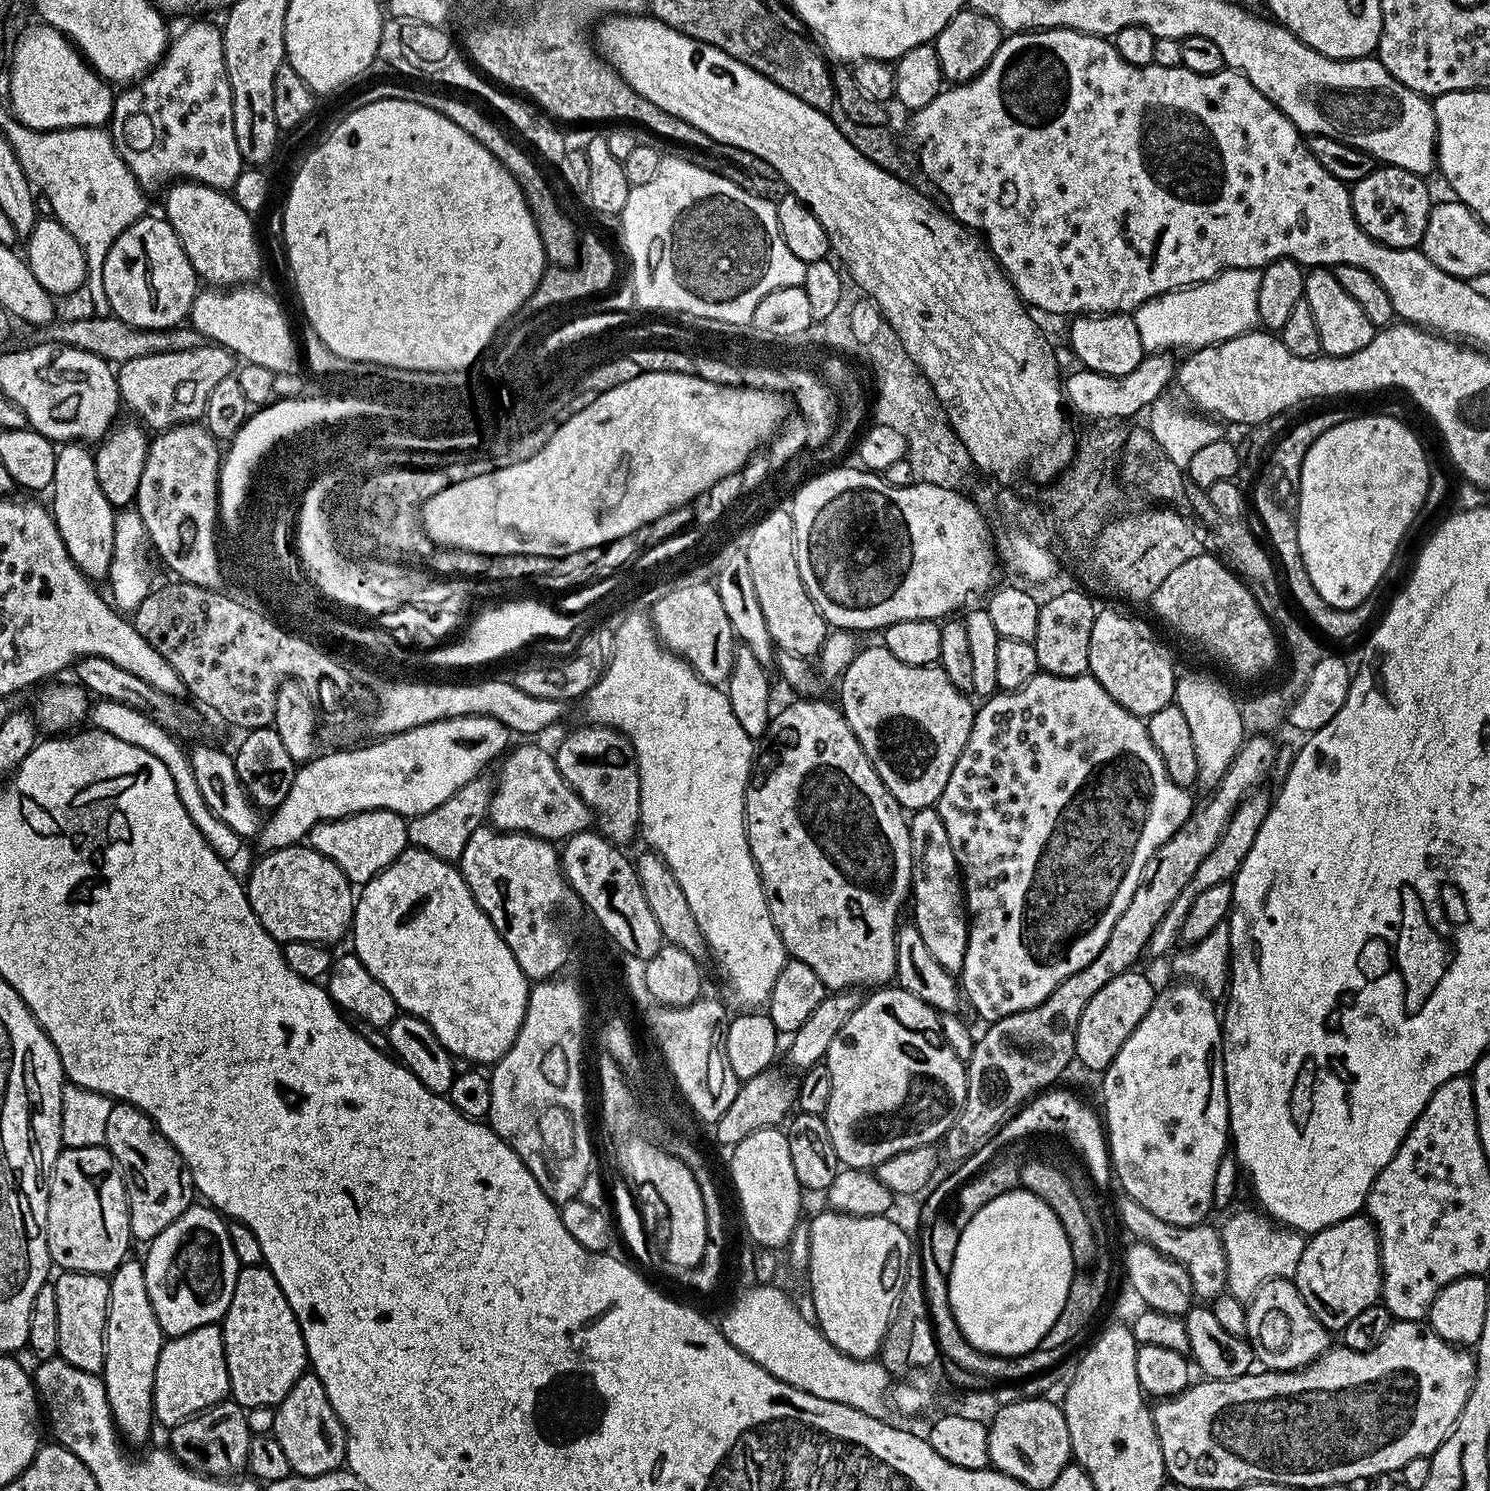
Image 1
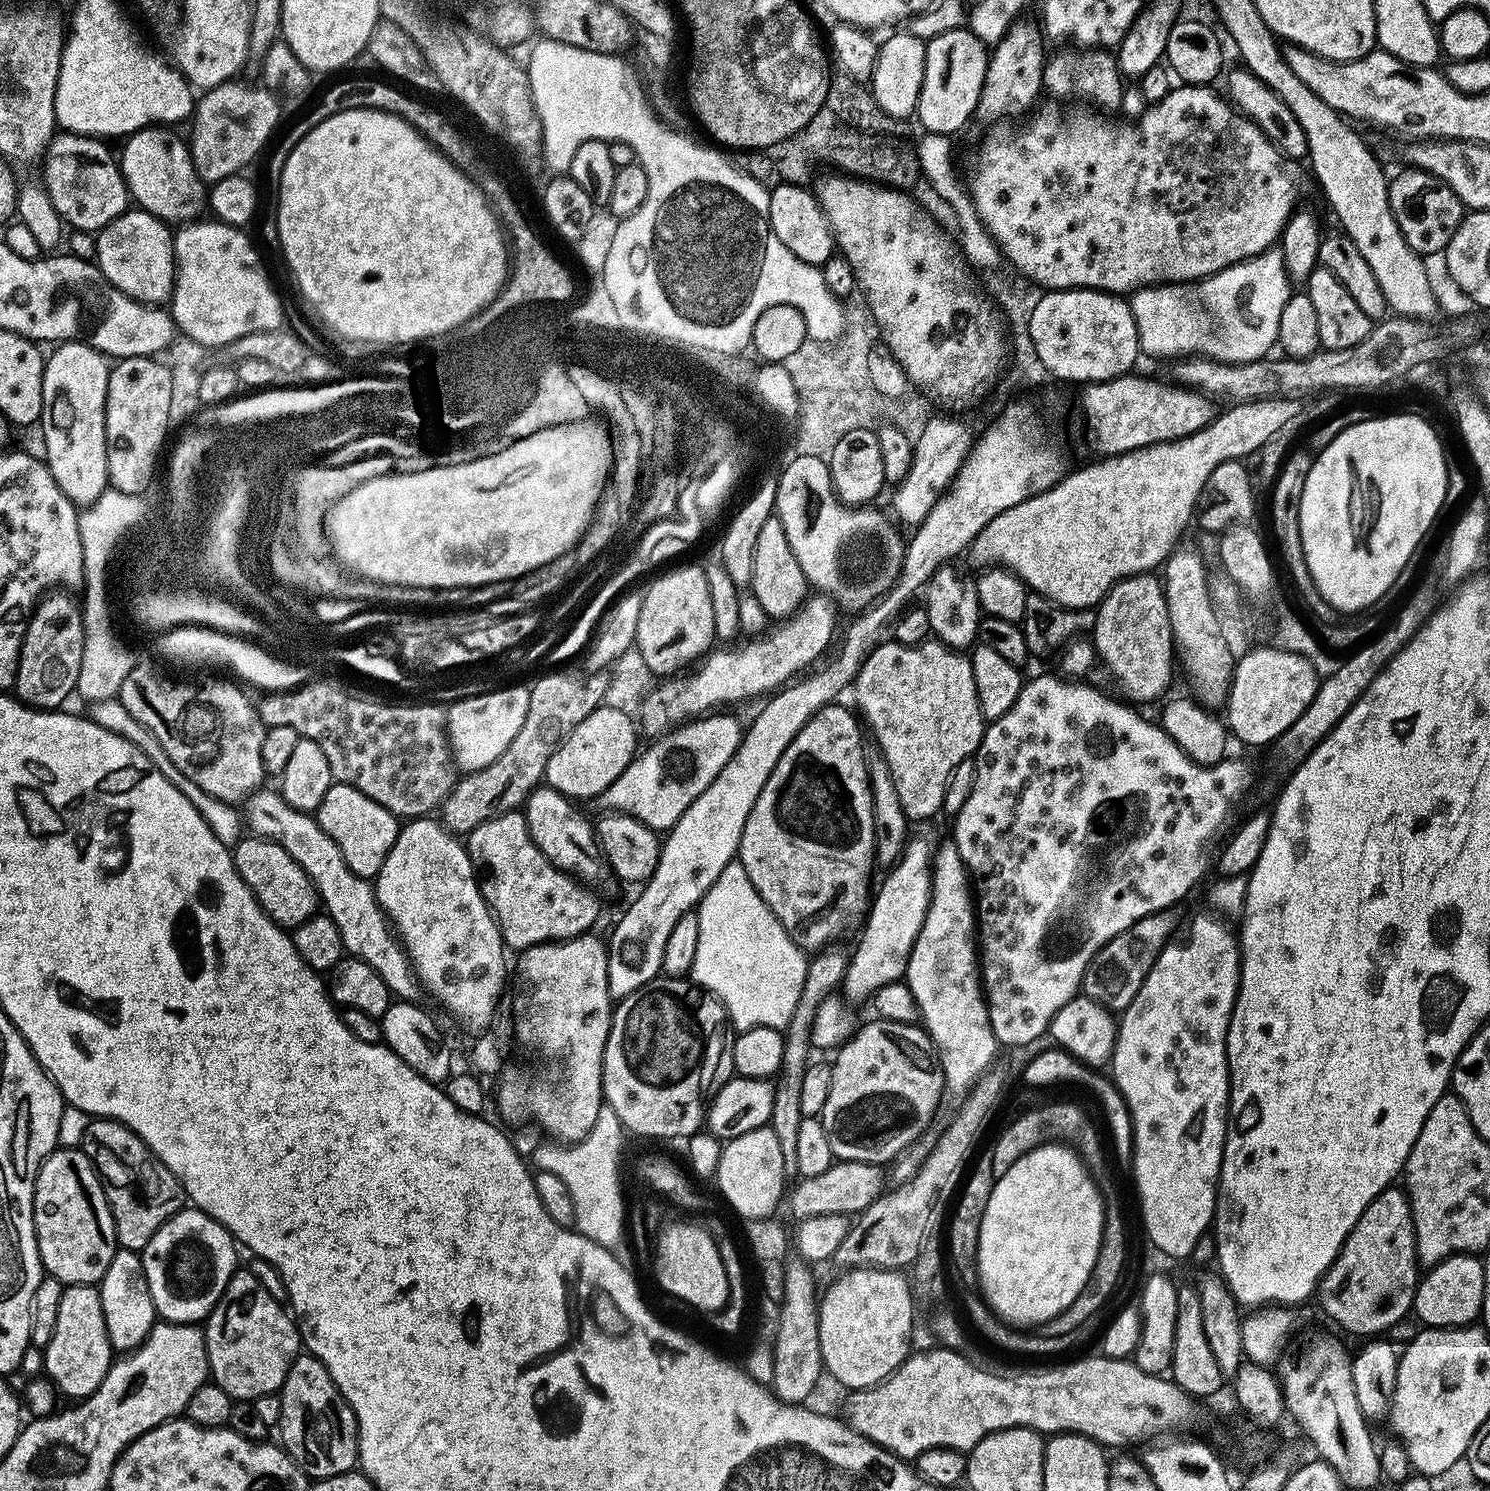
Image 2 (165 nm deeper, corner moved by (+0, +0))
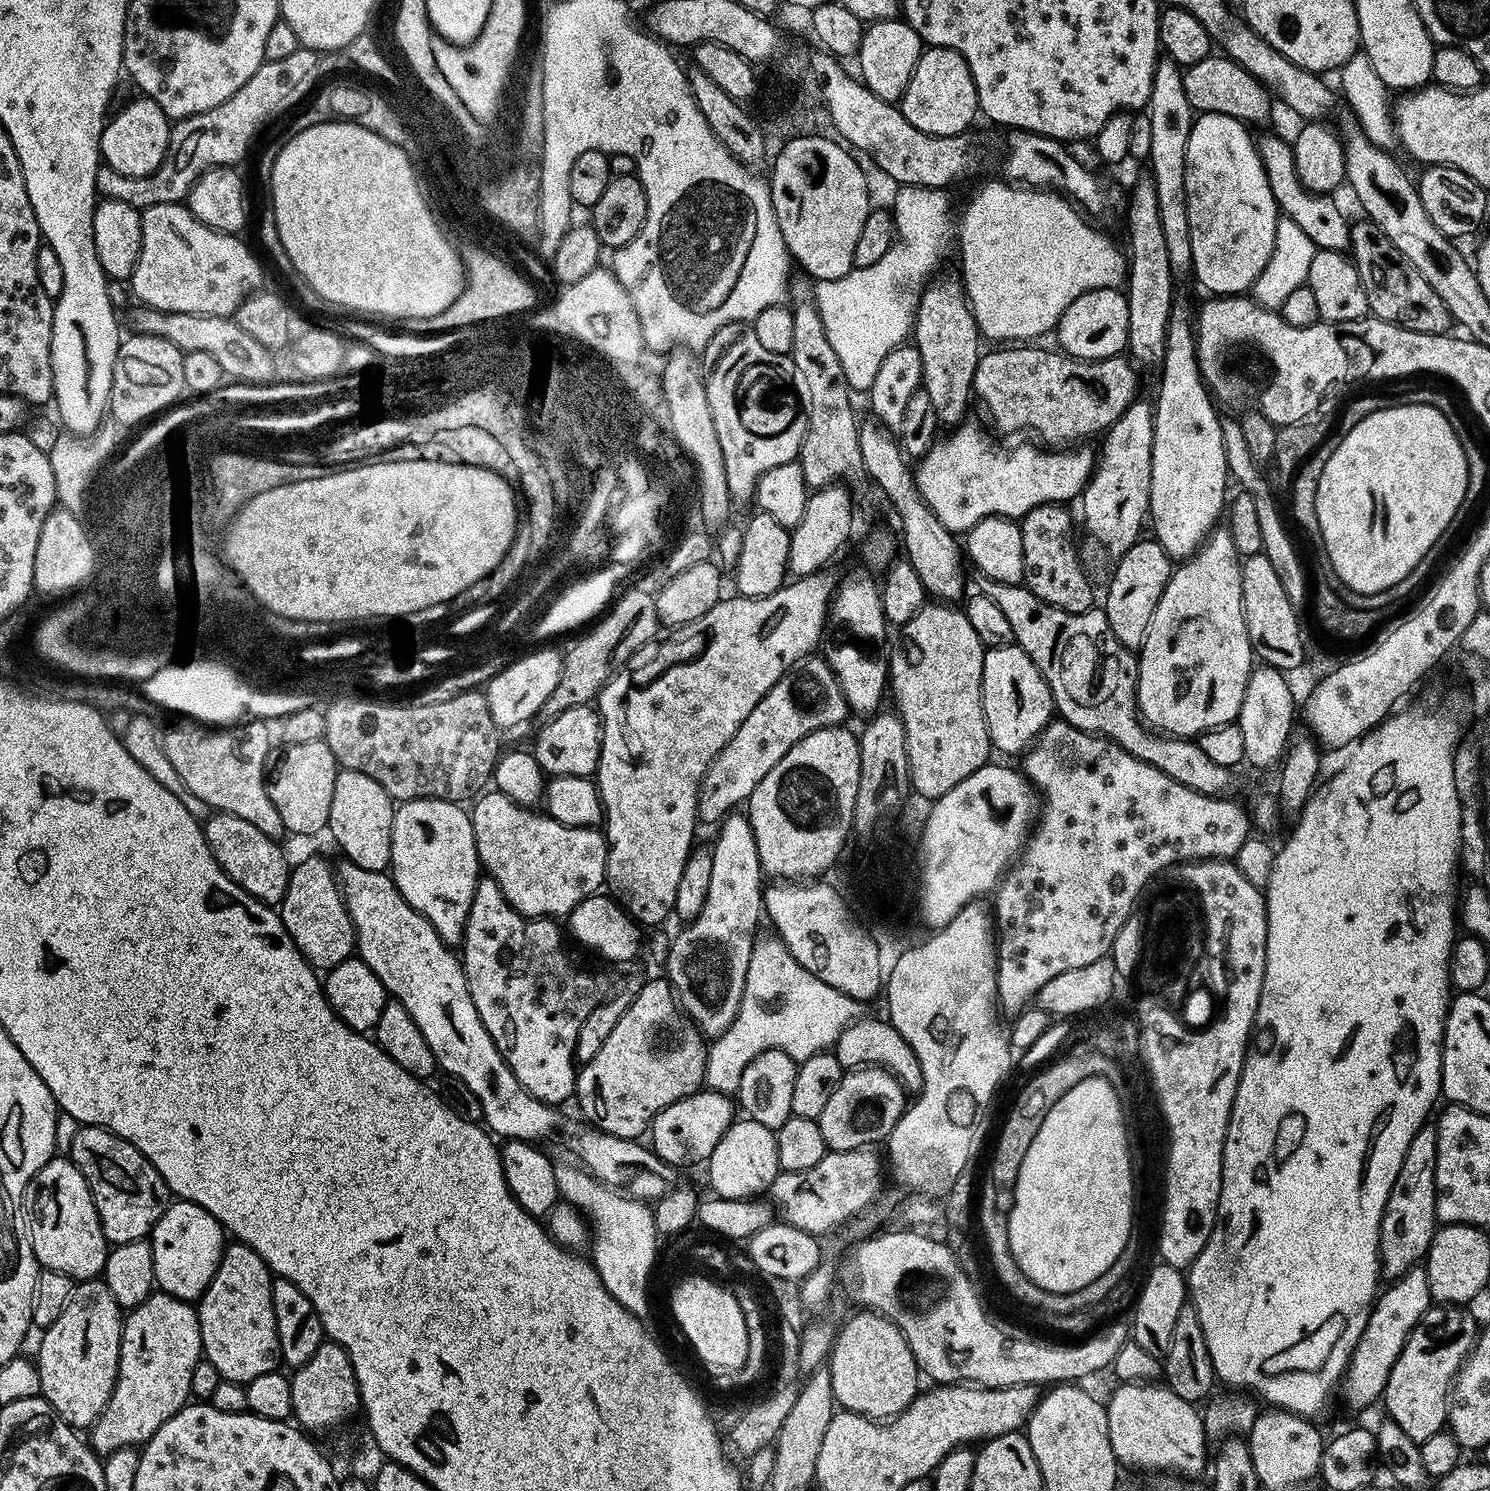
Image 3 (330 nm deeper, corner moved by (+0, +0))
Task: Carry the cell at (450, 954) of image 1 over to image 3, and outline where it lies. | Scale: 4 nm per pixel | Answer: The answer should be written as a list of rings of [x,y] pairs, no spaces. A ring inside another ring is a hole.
[[[412,799],[395,807],[392,818],[390,875],[402,898],[418,910],[434,926],[449,946],[463,941],[464,927],[470,914],[472,899],[482,876],[471,815],[459,803],[444,799]]]

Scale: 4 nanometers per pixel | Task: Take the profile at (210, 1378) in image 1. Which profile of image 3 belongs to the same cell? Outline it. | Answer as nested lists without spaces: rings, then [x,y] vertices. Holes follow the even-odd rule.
[[[156,1290],[123,1317],[120,1365],[110,1402],[90,1429],[92,1451],[107,1454],[147,1442],[189,1403],[190,1374],[202,1359],[200,1318],[189,1301]]]

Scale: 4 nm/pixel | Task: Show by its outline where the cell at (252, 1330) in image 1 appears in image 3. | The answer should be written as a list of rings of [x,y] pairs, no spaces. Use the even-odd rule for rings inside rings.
[[[232,1242],[225,1247],[218,1270],[210,1286],[198,1301],[202,1356],[215,1366],[221,1378],[247,1385],[252,1379],[259,1378],[262,1374],[277,1371],[282,1359],[278,1330],[275,1326],[274,1307],[271,1305],[273,1279],[268,1263],[254,1250],[250,1250],[250,1246]]]

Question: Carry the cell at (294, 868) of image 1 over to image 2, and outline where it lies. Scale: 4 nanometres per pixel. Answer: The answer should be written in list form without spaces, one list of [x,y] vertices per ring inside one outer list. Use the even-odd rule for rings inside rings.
[[[255,834],[245,835],[231,849],[232,861],[236,864],[238,874],[246,882],[248,889],[254,894],[254,898],[260,903],[260,909],[285,930],[291,930],[299,926],[311,916],[317,915],[318,897],[316,887],[311,878],[272,840],[265,840],[263,836]]]

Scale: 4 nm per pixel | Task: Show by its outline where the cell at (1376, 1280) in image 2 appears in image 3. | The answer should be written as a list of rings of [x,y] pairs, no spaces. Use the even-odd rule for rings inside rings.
[[[1435,1127],[1419,1128],[1406,1150],[1402,1170],[1390,1190],[1380,1227],[1380,1262],[1385,1277],[1404,1276],[1427,1257],[1428,1247],[1438,1227],[1436,1218],[1436,1155],[1438,1134]]]

